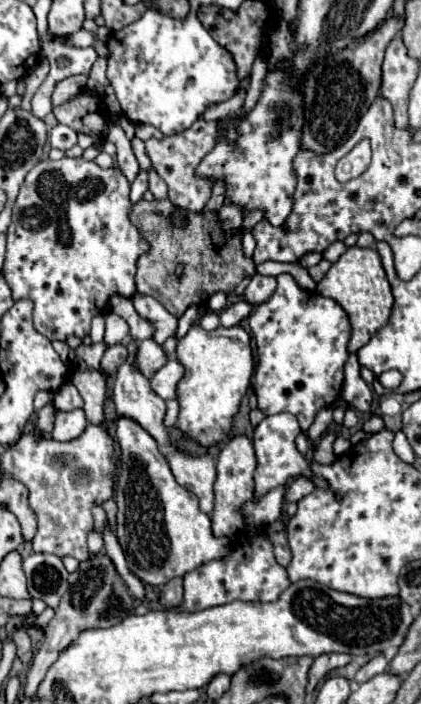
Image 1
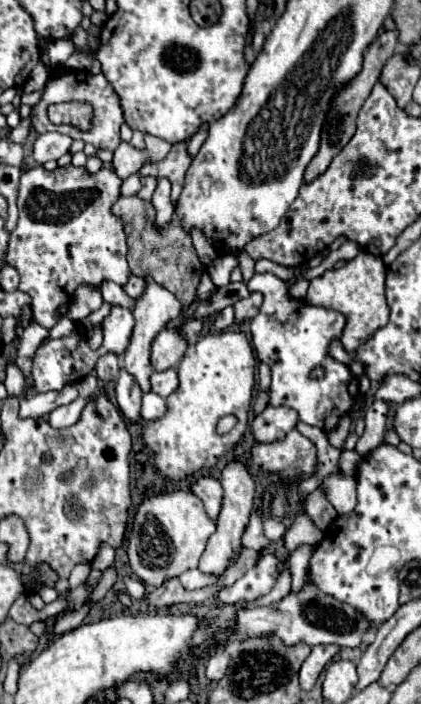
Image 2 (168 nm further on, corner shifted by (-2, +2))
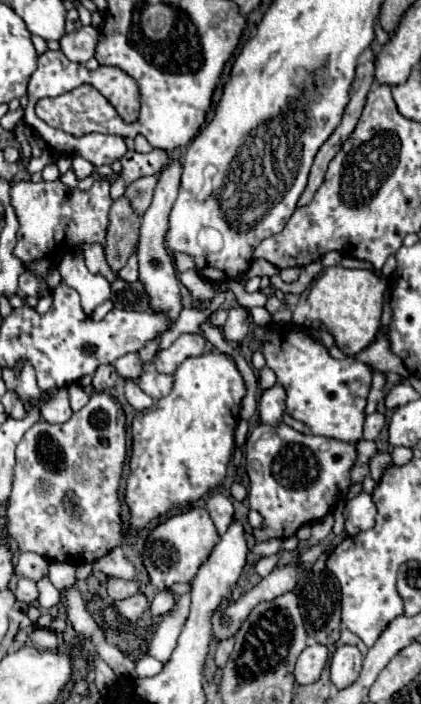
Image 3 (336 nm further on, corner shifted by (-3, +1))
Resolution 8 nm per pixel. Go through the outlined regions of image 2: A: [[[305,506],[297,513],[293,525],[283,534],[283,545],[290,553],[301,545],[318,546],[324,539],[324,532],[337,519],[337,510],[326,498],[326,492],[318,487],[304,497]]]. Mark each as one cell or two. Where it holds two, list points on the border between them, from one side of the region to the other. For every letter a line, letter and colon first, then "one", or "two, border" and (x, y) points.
A: two, border (303, 509), (310, 520), (323, 532)

